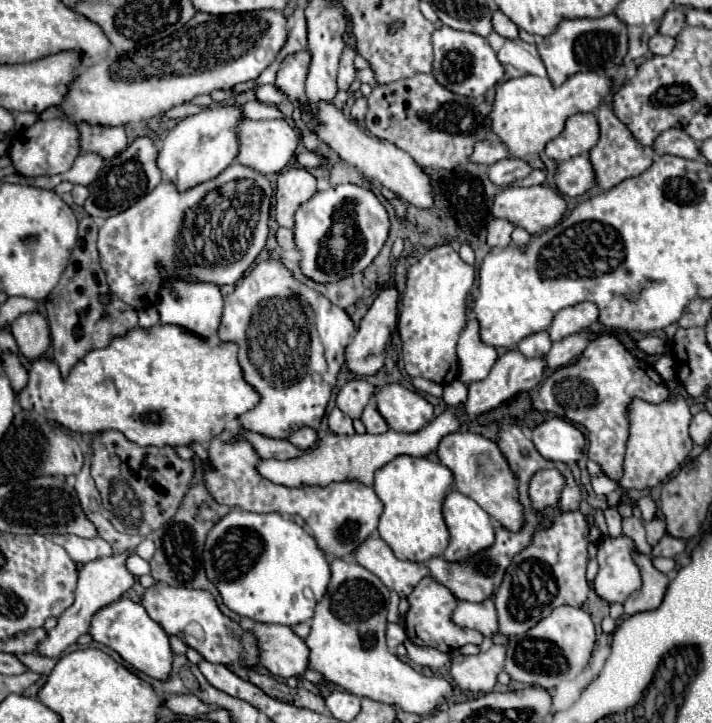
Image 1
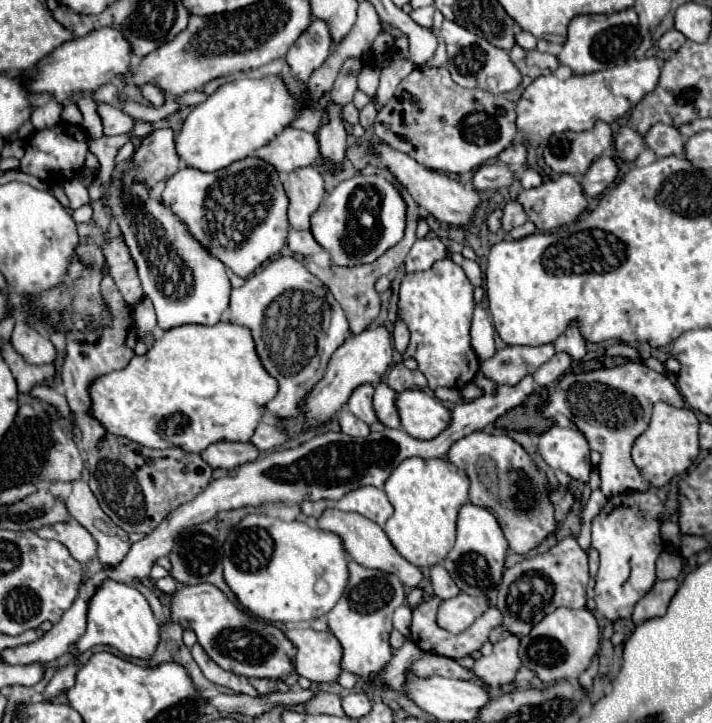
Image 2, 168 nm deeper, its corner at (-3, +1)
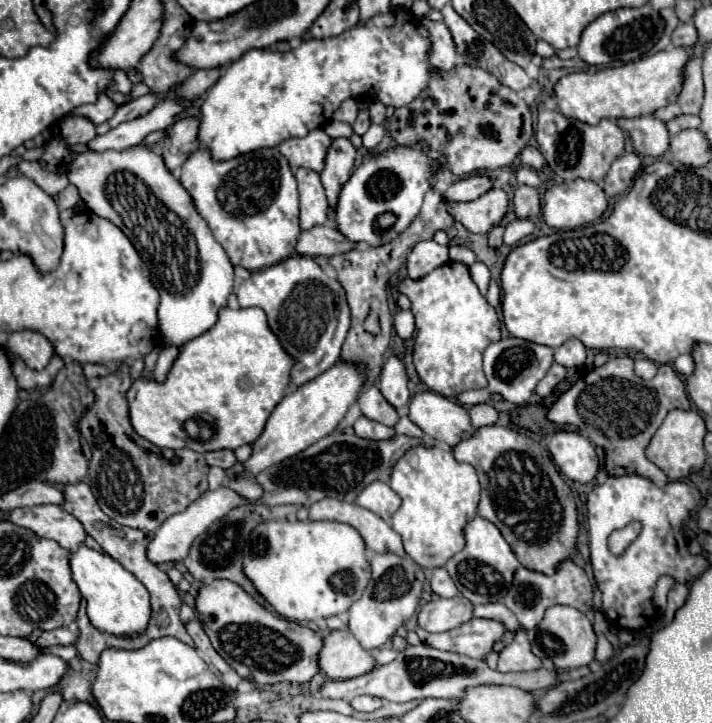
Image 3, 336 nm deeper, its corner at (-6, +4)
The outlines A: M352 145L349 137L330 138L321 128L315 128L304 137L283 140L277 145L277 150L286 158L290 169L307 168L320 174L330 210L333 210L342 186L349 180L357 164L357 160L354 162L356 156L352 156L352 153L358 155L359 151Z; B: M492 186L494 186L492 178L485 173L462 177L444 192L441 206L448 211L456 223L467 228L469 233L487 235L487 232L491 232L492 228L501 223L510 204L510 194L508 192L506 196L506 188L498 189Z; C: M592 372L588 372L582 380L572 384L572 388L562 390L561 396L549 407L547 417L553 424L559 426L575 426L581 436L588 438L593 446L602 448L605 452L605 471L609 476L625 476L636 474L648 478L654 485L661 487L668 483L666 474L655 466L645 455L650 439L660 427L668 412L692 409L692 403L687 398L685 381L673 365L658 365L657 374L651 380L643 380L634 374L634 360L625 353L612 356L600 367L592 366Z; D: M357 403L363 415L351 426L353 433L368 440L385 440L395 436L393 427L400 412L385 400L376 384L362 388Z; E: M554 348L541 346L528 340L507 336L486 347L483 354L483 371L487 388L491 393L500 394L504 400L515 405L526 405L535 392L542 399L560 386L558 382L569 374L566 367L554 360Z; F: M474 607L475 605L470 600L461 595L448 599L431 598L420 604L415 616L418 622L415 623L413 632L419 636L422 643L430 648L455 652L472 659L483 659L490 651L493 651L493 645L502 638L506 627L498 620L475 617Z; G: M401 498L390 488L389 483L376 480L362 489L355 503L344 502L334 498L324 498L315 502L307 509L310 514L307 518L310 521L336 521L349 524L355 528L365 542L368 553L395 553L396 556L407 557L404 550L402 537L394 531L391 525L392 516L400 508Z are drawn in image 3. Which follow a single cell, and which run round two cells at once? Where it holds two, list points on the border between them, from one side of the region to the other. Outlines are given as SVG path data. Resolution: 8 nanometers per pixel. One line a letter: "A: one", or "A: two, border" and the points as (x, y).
A: two, border (332, 138), (327, 147), (323, 167), (318, 172)
B: two, border (491, 189), (466, 202), (450, 201), (442, 197)
C: one
D: two, border (363, 415), (378, 421), (392, 427)
E: two, border (555, 361), (539, 380), (534, 388), (535, 391)
F: two, border (474, 617), (458, 628), (448, 631), (433, 632), (415, 626)
G: two, border (355, 503), (377, 513), (390, 523)

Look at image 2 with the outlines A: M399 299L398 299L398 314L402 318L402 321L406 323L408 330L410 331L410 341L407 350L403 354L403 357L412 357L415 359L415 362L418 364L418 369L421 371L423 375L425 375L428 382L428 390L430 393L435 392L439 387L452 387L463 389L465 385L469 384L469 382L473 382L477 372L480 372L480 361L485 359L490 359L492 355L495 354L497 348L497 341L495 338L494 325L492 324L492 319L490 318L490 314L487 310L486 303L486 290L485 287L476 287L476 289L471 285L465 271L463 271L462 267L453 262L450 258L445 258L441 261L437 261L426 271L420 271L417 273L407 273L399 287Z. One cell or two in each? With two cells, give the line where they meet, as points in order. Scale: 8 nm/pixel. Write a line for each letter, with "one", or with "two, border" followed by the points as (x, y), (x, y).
A: two, border (474, 288), (473, 314), (469, 335), (472, 348), (480, 360)

